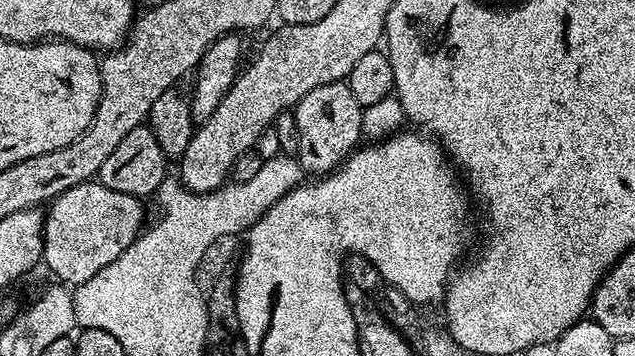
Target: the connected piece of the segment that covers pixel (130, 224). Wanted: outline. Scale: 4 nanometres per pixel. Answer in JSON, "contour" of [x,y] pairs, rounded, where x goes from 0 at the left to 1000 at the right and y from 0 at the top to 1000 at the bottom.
{"contour":[[[150,503],[109,525],[109,537],[88,553],[72,590],[66,742],[76,744],[87,784],[106,806],[146,784],[159,750],[178,739],[178,728],[219,666],[228,632],[225,576],[220,556],[178,537]]]}

